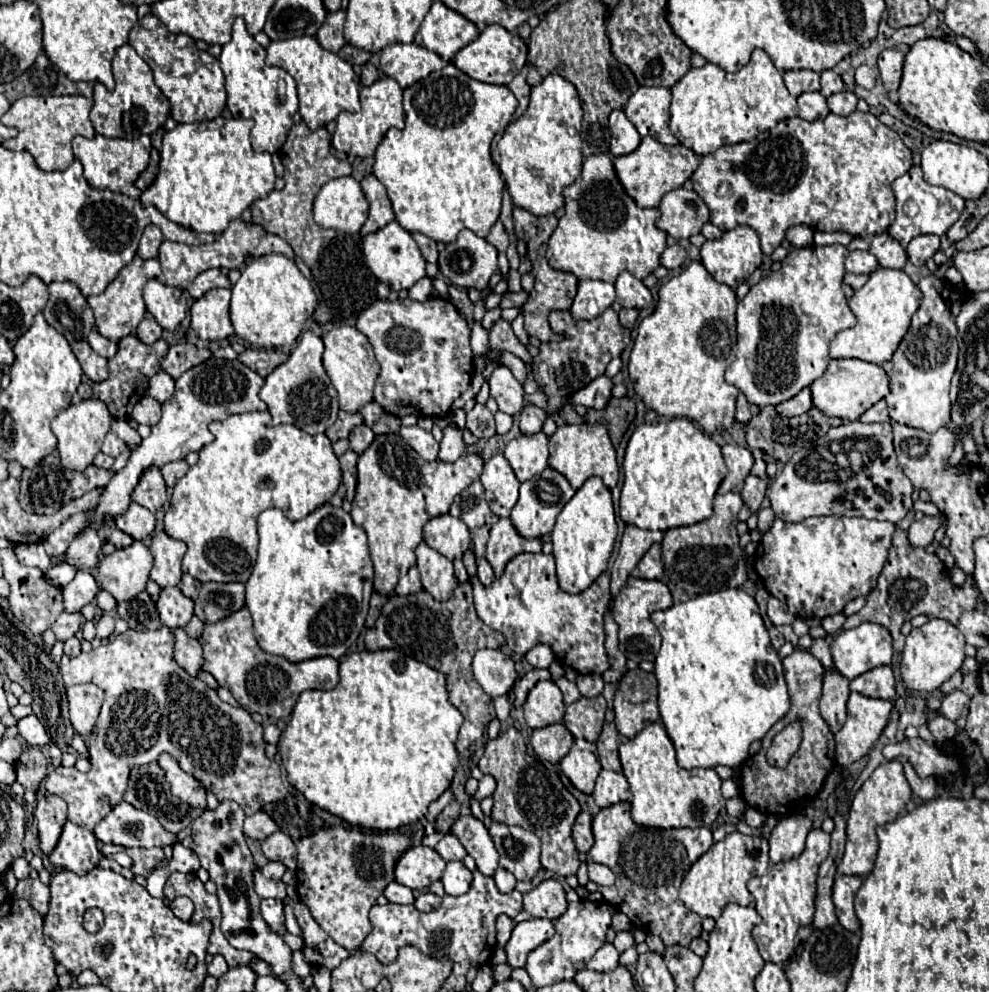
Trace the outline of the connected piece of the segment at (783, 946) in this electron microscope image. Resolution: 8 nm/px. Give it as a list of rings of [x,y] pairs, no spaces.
[[[811,830],[807,836],[807,846],[801,856],[787,862],[773,864],[769,866],[767,874],[749,880],[749,892],[755,896],[757,912],[763,918],[763,922],[753,928],[753,938],[765,962],[783,964],[793,950],[793,938],[797,930],[805,926],[807,922],[811,924],[813,912],[815,912],[817,870],[819,870],[819,864],[829,854],[829,840],[831,840],[829,834],[825,834],[823,830]]]

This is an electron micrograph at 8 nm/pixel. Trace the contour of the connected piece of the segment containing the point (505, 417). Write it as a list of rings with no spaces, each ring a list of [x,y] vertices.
[[[497,412],[495,414],[495,426],[497,426],[499,436],[507,434],[511,430],[511,426],[513,426],[513,418],[509,414],[505,414],[505,412]]]

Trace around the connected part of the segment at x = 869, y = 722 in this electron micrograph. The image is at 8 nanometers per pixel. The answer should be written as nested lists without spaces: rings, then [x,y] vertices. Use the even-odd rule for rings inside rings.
[[[851,692],[849,700],[847,700],[847,722],[835,734],[835,758],[837,758],[837,764],[841,764],[845,768],[845,766],[857,762],[859,758],[863,758],[865,754],[869,754],[871,748],[875,746],[875,742],[879,740],[883,728],[887,726],[891,710],[893,710],[891,700],[877,700],[877,698],[863,696],[859,692]]]

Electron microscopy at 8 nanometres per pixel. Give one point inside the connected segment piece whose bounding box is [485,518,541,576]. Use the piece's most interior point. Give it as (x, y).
(505, 543)

